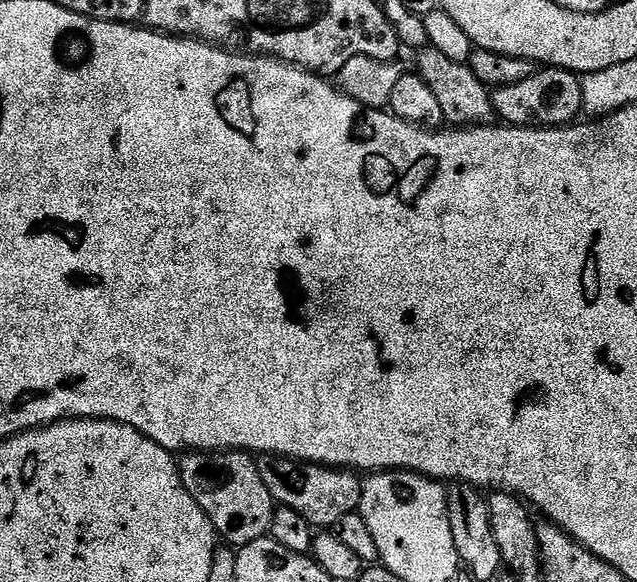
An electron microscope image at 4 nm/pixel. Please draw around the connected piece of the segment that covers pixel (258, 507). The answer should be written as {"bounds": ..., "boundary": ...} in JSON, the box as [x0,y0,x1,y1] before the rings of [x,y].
{"bounds":[180,451,276,549],"boundary":[[[244,451],[229,453],[186,453],[181,456],[180,470],[184,489],[192,493],[196,505],[212,521],[215,536],[223,544],[237,549],[252,541],[267,538],[276,504],[268,485],[260,478],[257,458]]]}

